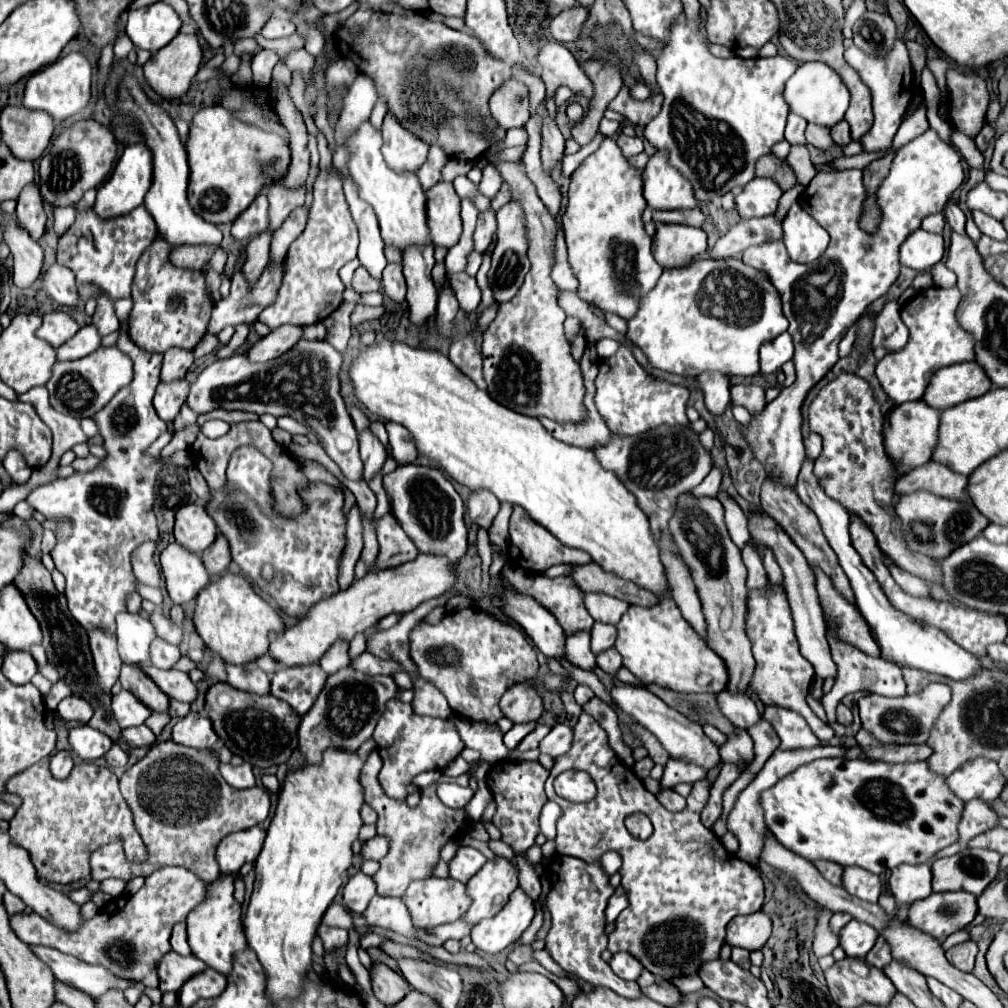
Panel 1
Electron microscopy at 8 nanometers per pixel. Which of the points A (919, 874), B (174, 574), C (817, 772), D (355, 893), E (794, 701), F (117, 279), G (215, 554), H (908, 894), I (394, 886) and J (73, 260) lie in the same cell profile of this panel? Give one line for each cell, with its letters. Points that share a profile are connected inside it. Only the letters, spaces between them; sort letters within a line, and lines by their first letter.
A H
B
C
D
E
F J
G
I

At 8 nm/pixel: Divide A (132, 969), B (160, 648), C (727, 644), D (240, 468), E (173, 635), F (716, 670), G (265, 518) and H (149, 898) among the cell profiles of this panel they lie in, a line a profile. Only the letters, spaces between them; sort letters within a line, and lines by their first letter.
A H
B
C
D G
E
F

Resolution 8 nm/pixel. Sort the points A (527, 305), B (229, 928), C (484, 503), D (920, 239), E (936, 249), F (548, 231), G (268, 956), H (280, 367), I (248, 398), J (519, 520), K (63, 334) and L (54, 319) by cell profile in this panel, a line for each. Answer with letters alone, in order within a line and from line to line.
A F
B
C
D E
G
H I
J
K L

